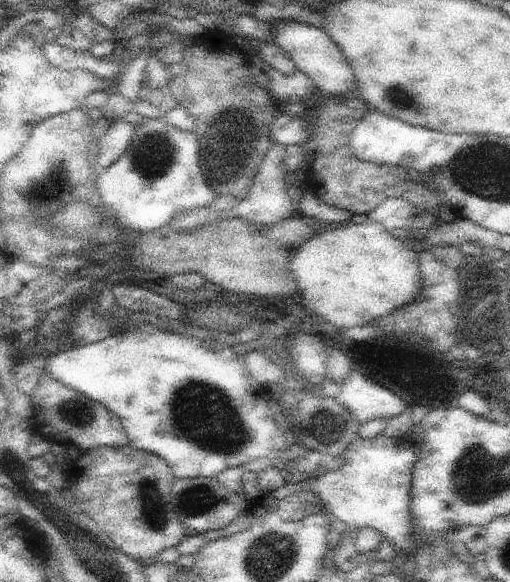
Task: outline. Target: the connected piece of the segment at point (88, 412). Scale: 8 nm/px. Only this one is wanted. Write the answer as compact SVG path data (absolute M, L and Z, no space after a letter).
M40 368L38 390L30 398L30 402L38 404L46 422L54 426L56 444L58 442L62 446L70 444L72 454L80 454L80 452L84 454L84 452L88 452L92 448L100 448L100 446L126 446L126 436L124 436L122 424L114 416L114 412L106 410L102 404L86 398L84 394L72 390L70 386L62 384L58 378L52 378L52 374L48 374L46 368Z

